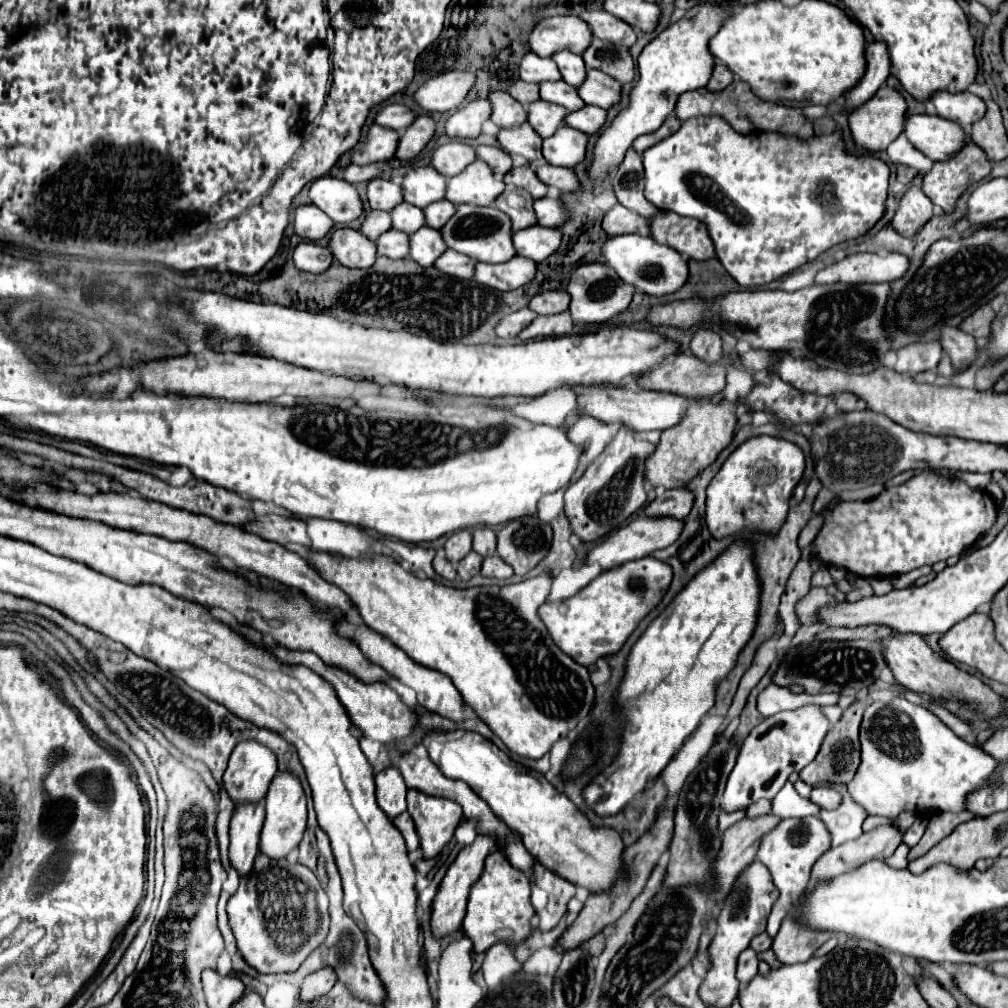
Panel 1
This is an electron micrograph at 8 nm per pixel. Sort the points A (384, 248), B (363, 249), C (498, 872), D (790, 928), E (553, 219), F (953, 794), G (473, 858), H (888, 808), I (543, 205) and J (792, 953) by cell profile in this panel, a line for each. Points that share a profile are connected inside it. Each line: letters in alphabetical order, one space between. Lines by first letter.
A
B
C
D J
E I
F H
G

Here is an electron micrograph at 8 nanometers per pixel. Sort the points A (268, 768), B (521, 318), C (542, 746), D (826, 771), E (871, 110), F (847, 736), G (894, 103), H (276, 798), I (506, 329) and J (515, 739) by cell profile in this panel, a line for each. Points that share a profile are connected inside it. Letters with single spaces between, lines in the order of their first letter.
A
B I
C J
D F
E G
H

